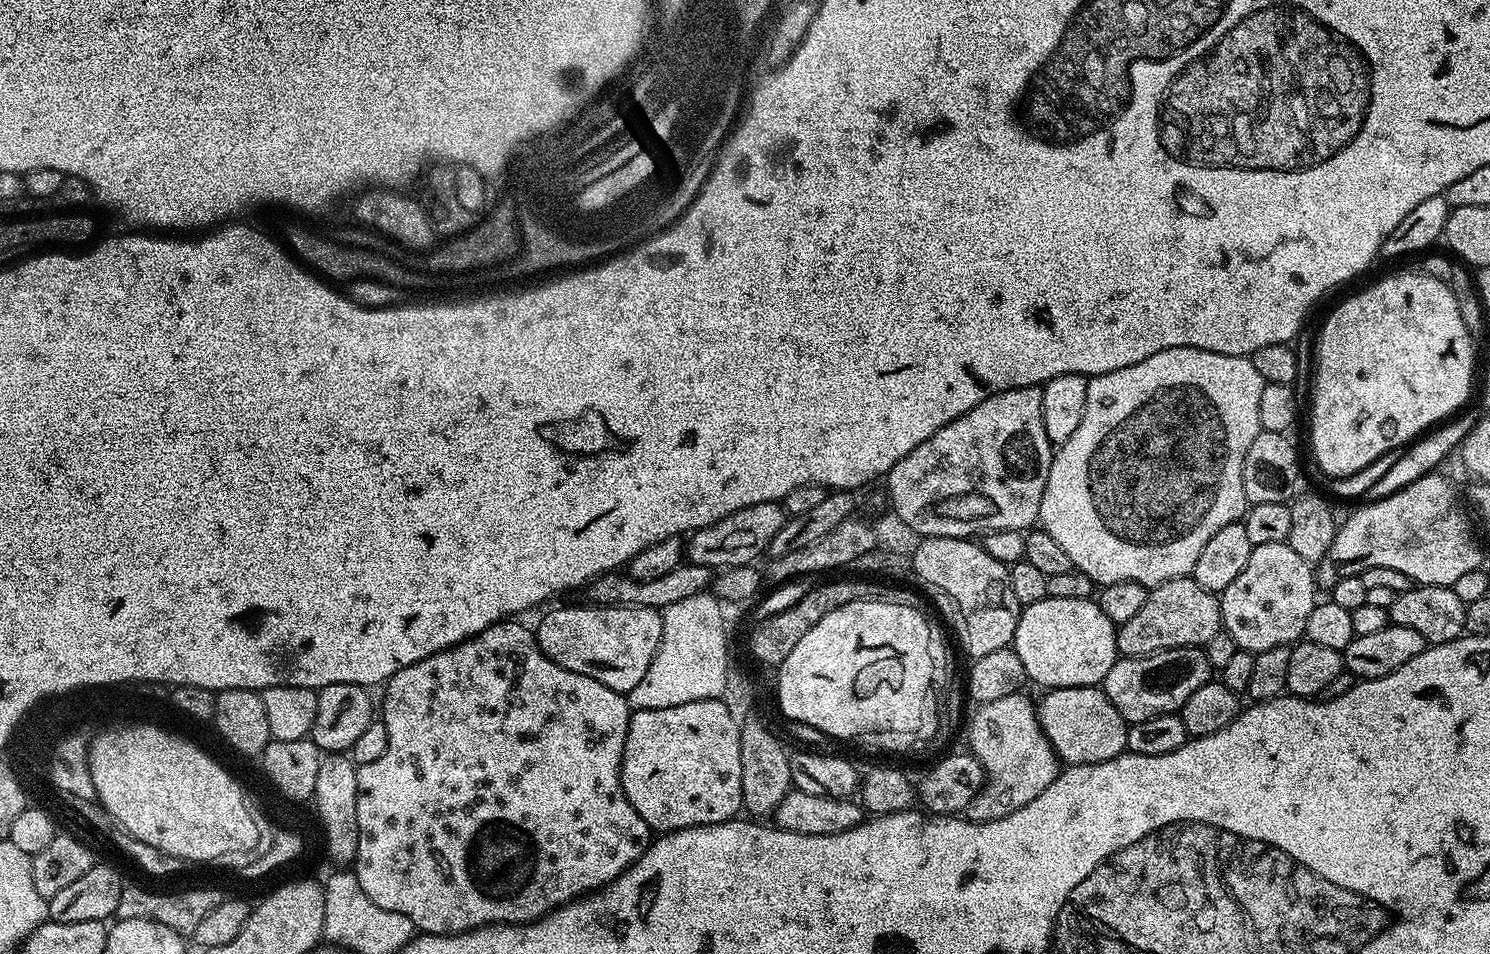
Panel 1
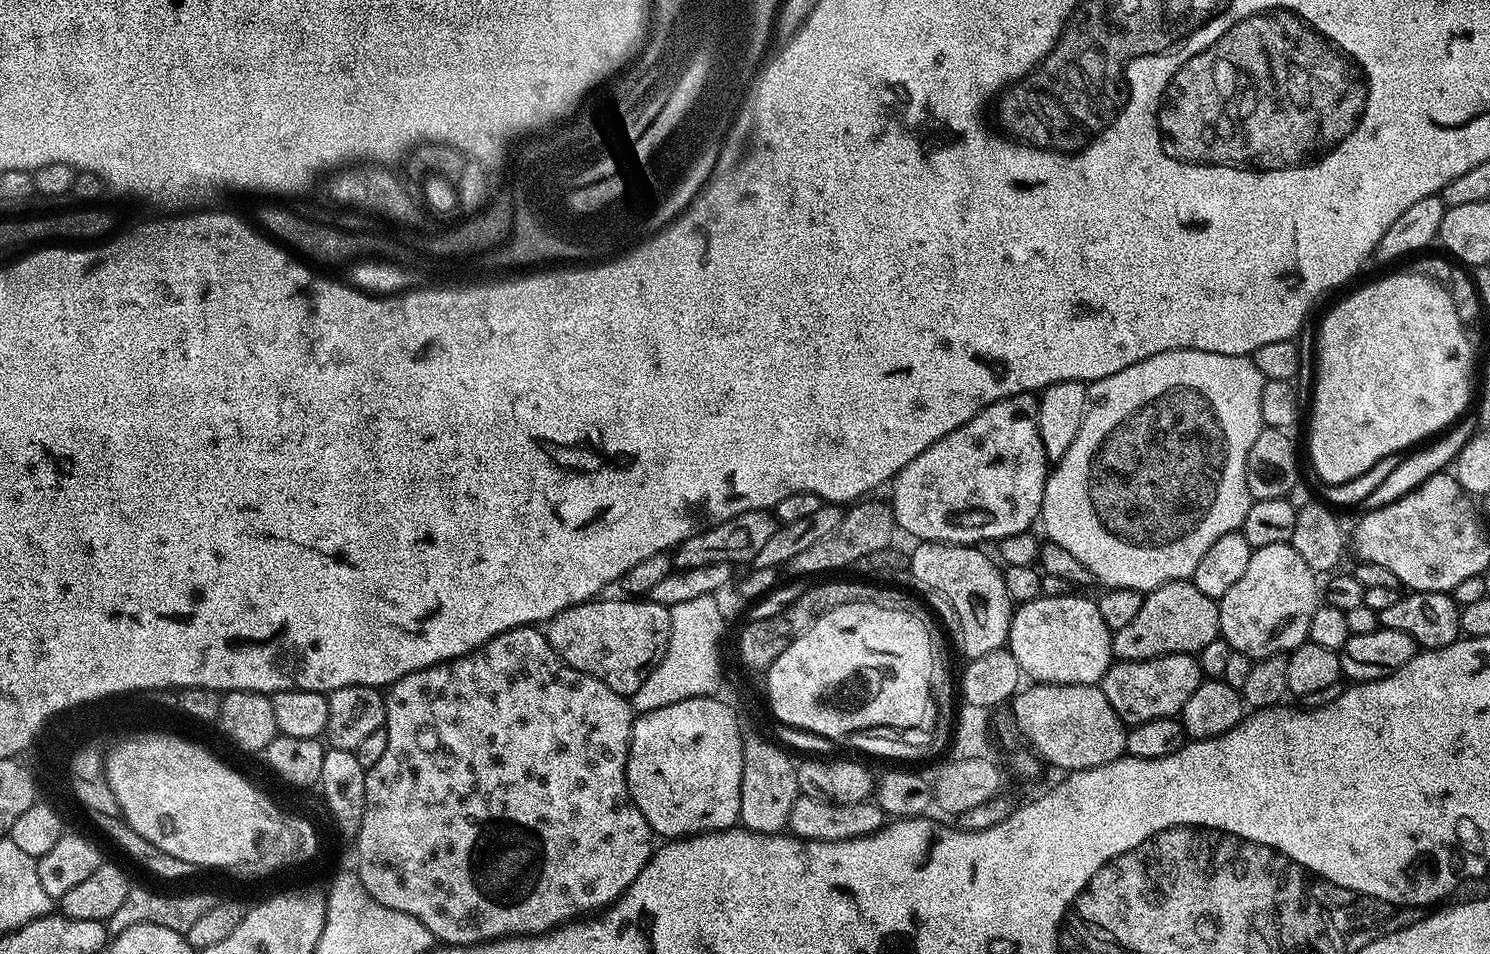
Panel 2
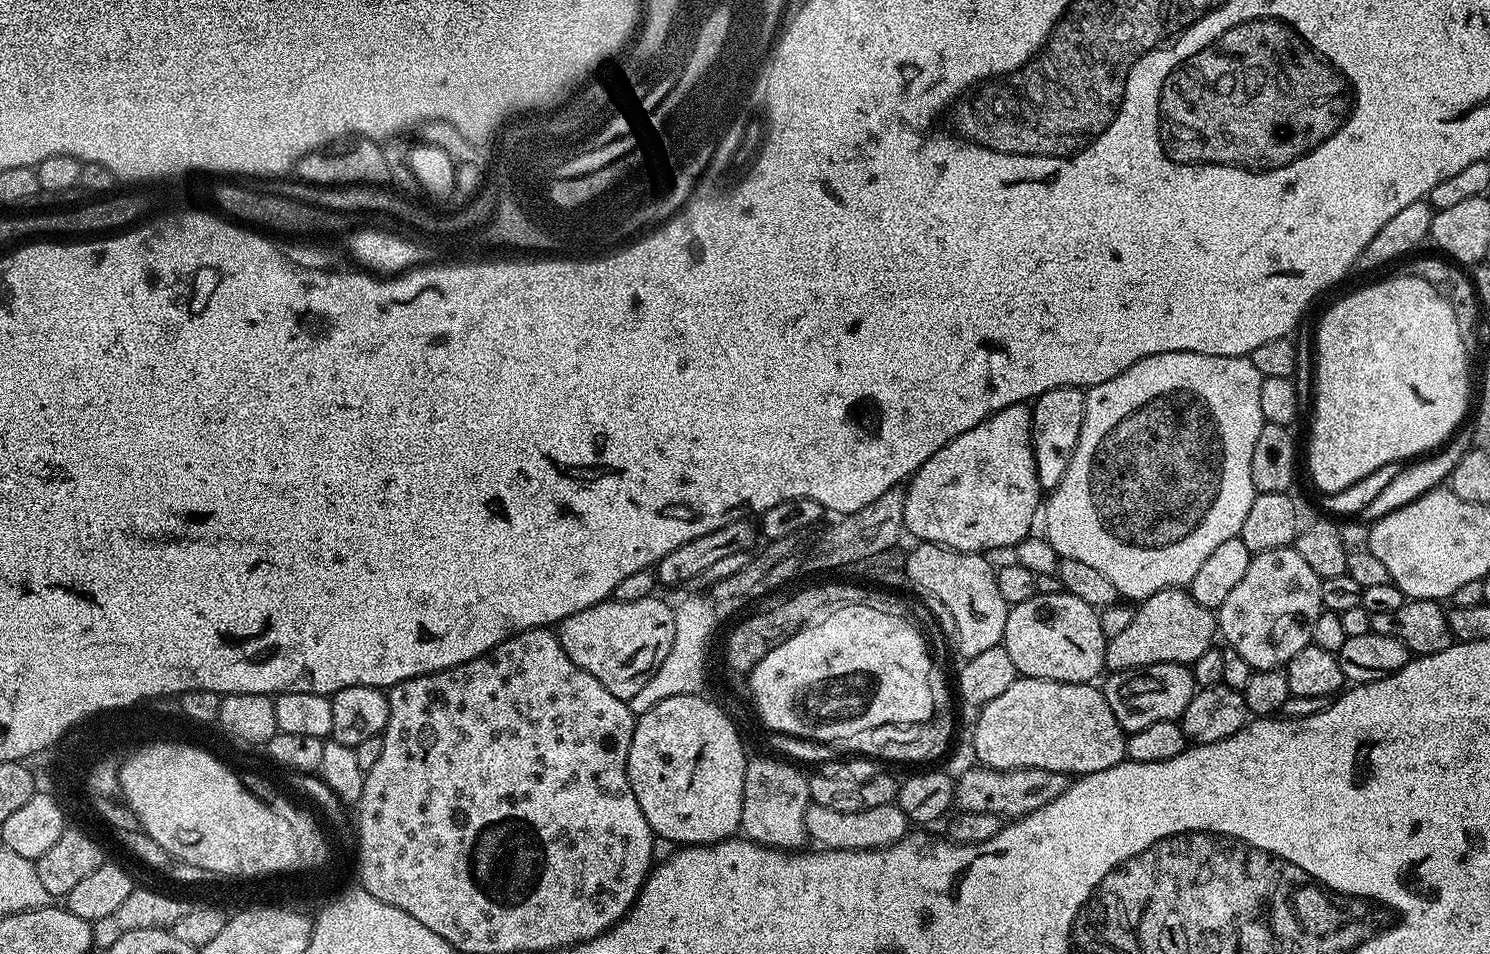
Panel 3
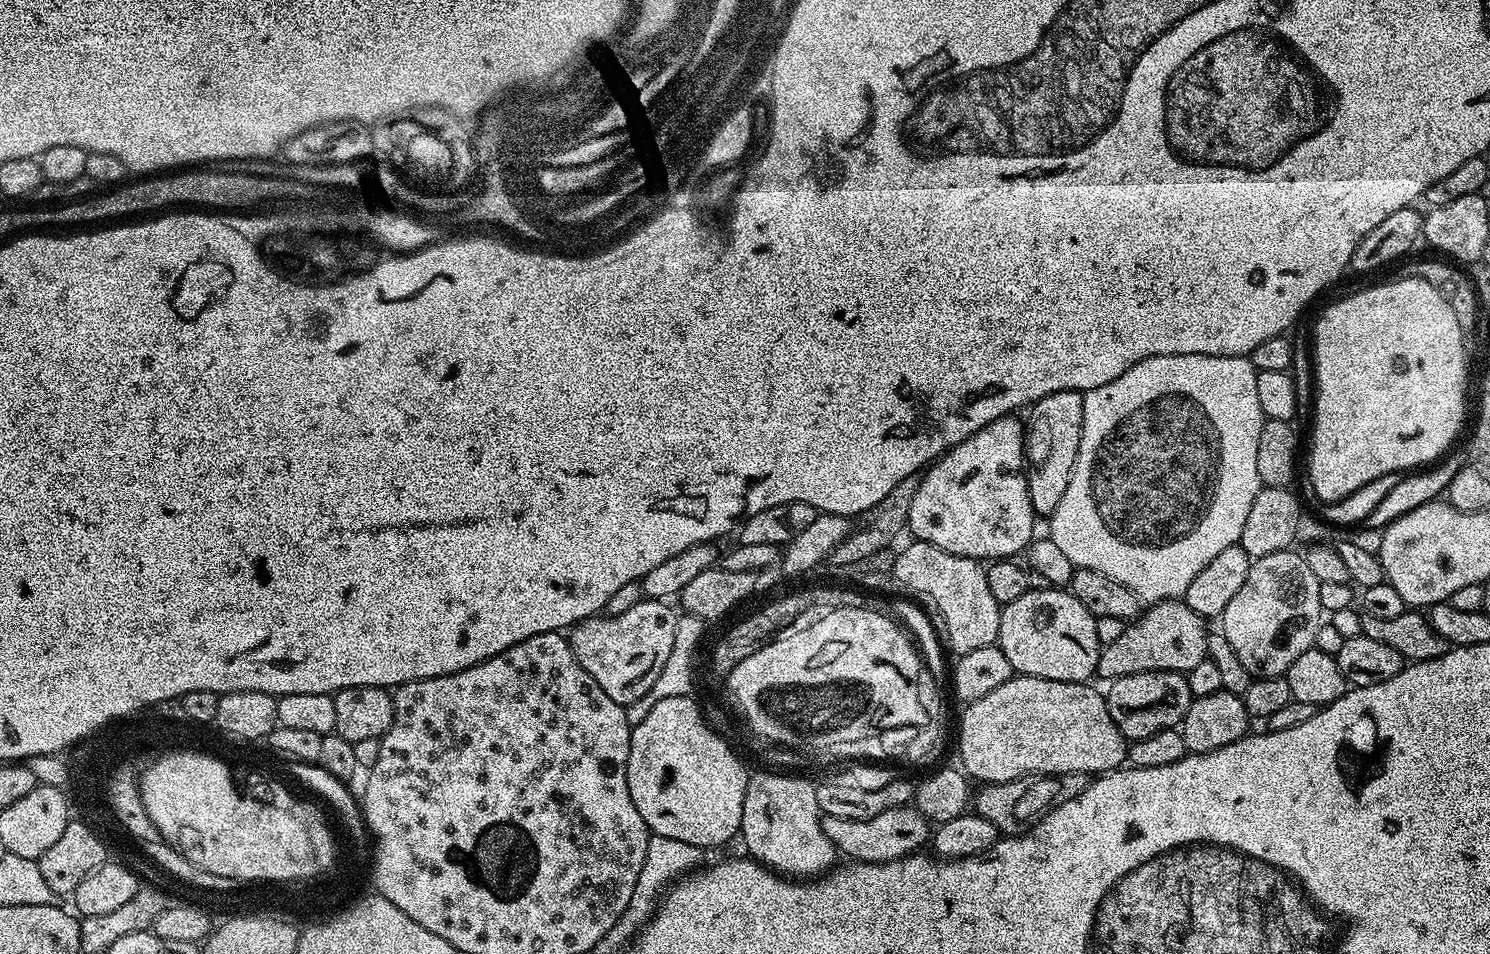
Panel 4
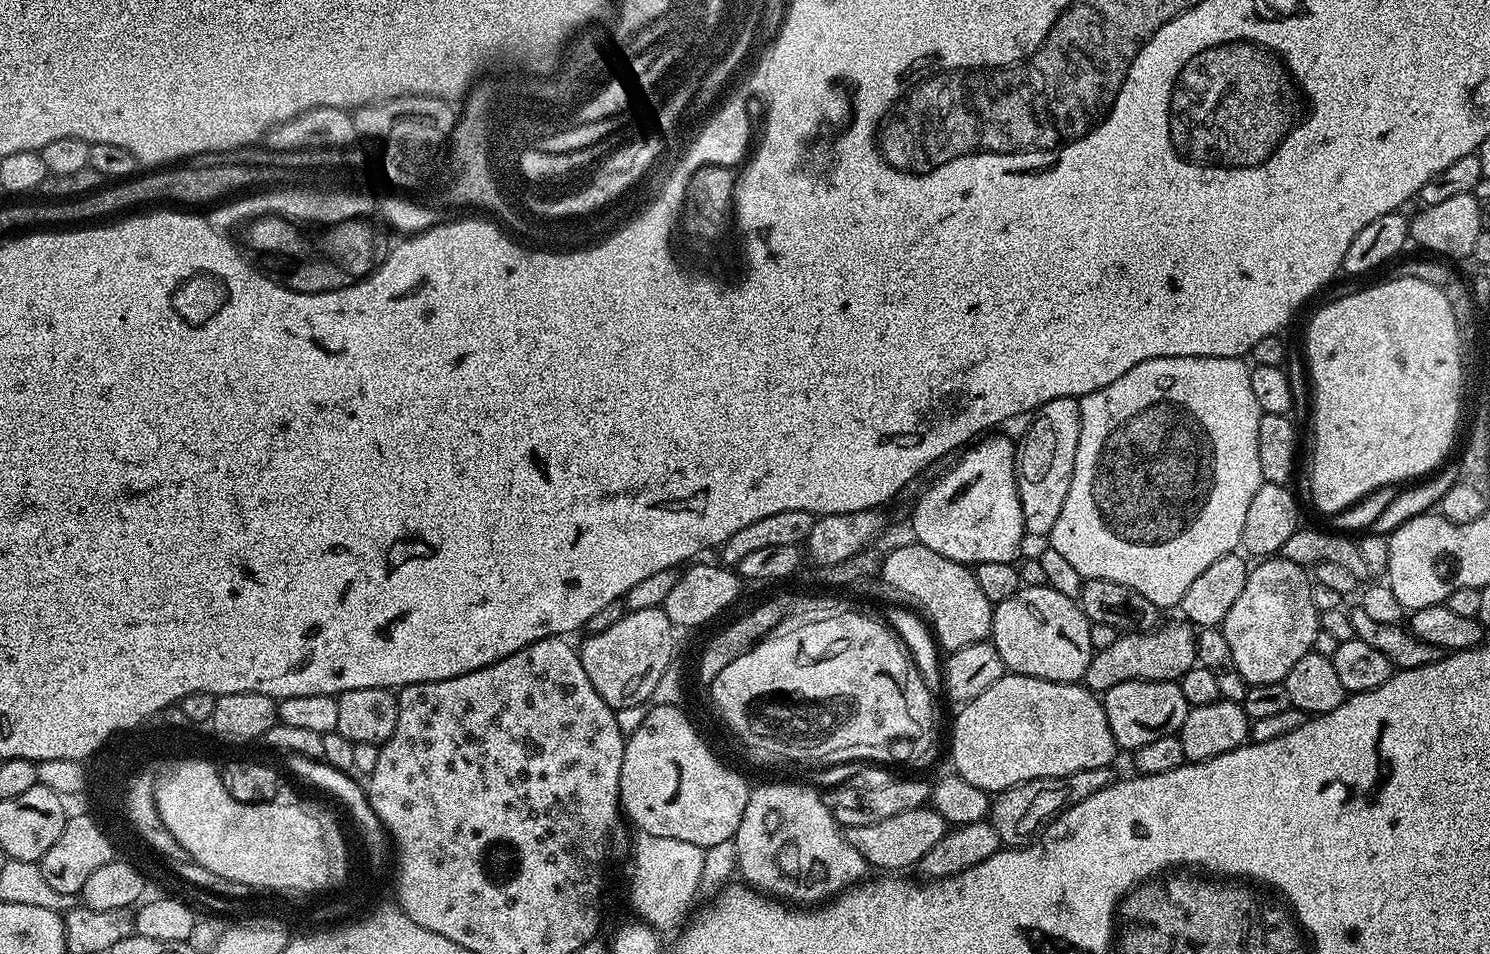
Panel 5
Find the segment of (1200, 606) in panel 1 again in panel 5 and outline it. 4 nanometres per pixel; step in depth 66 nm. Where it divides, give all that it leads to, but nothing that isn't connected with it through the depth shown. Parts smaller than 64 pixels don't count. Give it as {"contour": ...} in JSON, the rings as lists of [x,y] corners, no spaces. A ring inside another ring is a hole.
{"contour":[[[1187,622],[1180,624],[1161,623],[1150,632],[1125,632],[1117,635],[1107,650],[1096,652],[1090,666],[1084,671],[1083,685],[1091,692],[1103,694],[1118,682],[1131,680],[1174,680],[1179,681],[1186,670],[1197,667],[1197,629]]]}

